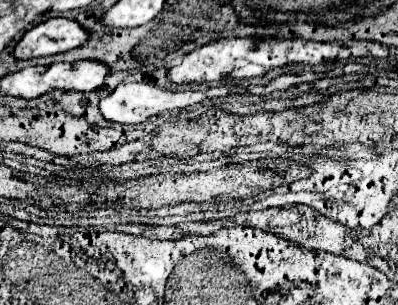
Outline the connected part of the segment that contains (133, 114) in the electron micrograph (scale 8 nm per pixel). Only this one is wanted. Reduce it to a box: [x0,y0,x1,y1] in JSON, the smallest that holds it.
[99,81,229,125]

